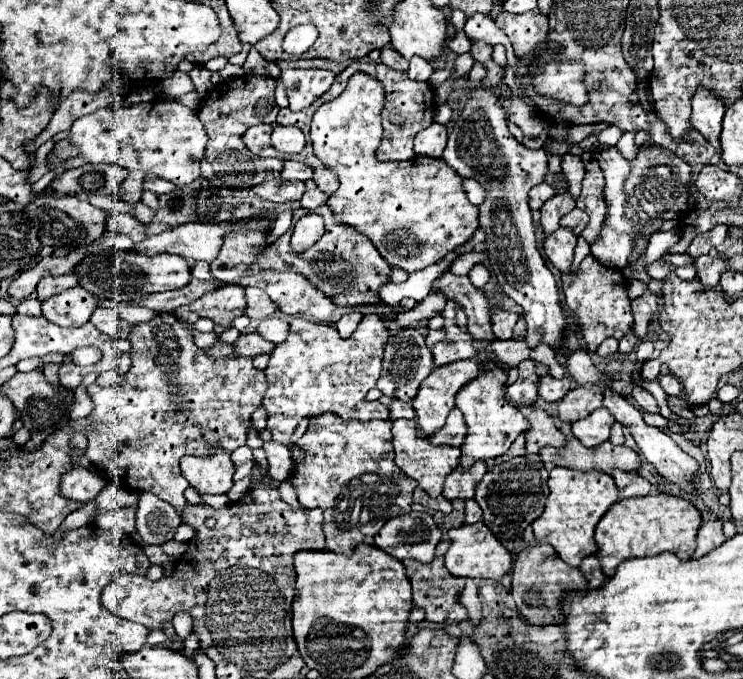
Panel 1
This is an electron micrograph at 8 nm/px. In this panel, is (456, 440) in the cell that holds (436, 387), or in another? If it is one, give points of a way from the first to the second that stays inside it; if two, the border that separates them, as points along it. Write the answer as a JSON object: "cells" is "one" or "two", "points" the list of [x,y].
{"cells":"two","points":[[427,436],[433,435],[436,431],[442,429],[450,411],[455,406]]}

